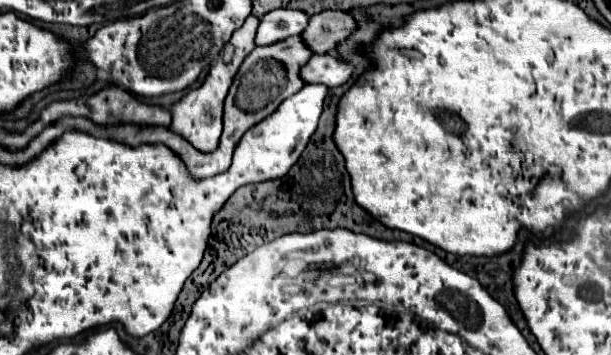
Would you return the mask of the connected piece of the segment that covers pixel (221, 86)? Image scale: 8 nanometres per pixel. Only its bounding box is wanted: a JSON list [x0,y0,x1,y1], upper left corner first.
[169,16,259,152]

